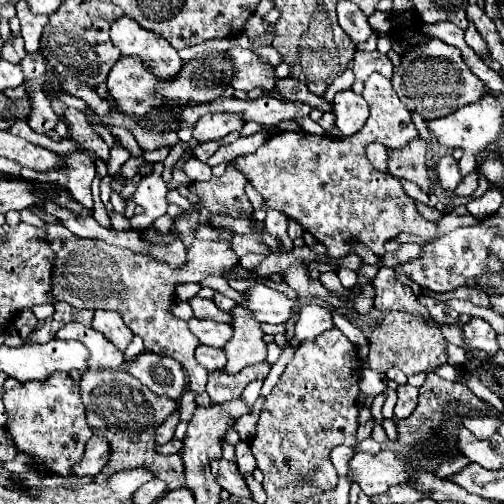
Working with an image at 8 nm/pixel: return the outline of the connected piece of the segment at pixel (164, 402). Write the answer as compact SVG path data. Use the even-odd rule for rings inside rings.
M87 370L83 372L79 386L87 412L87 424L91 426L95 436L103 436L111 446L109 464L93 478L97 484L103 484L103 480L107 480L111 472L137 466L151 468L153 476L161 478L169 486L169 490L181 488L185 484L183 462L179 454L165 456L155 450L155 430L177 408L175 400L153 394L147 386L143 386L123 370Z

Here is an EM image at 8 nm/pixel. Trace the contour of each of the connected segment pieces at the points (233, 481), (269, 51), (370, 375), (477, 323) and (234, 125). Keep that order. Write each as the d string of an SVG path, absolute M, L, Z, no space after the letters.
M225 458L213 460L213 462L211 462L211 470L213 470L213 474L217 476L217 482L221 484L221 488L225 488L229 494L239 496L239 498L249 498L249 500L253 500L253 494L251 494L249 486L245 484L243 476L239 474L235 462L229 462L229 460L225 460Z
M251 43L251 50L253 50L260 59L269 61L272 65L277 66L283 62L282 56L273 47L254 47Z
M368 368L361 370L359 388L365 395L376 396L383 392L386 387L387 379L384 374Z
M471 318L465 326L465 344L471 348L481 348L485 352L495 352L499 350L499 342L497 342L497 332L491 328L491 324L487 324L481 318Z
M229 112L207 114L207 116L203 116L203 120L199 120L199 124L195 124L193 138L197 138L199 142L221 140L223 136L241 130L243 124L245 124L245 120L239 114L229 114Z

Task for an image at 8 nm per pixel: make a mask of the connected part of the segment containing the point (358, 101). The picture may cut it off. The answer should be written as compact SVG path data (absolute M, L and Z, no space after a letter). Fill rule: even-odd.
M345 90L335 96L333 112L337 116L335 124L345 136L359 132L369 116L363 96L357 96L353 90Z

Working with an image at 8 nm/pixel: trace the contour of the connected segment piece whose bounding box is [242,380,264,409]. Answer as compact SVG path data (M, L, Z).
M254 380L243 391L242 398L251 409L253 409L254 403L260 395L263 382L264 380Z

